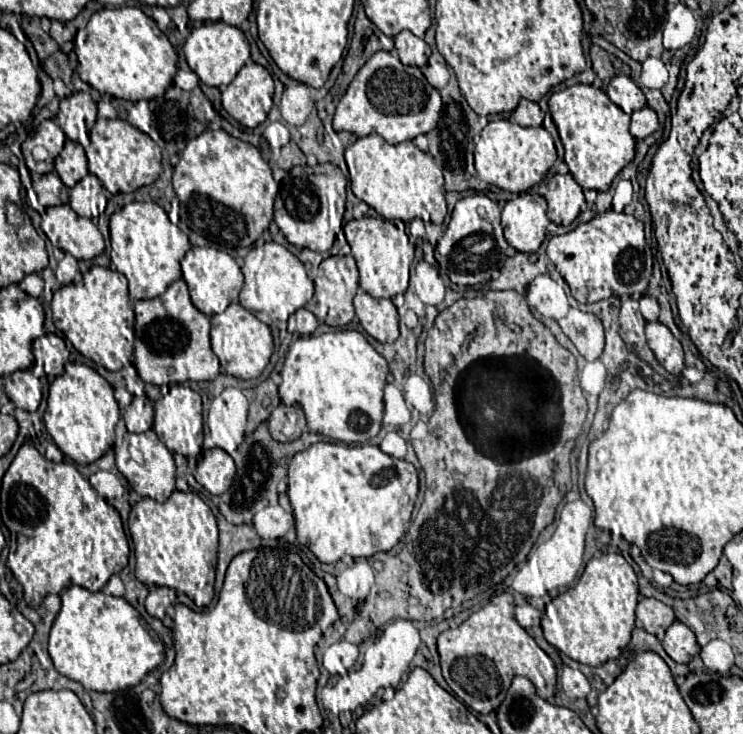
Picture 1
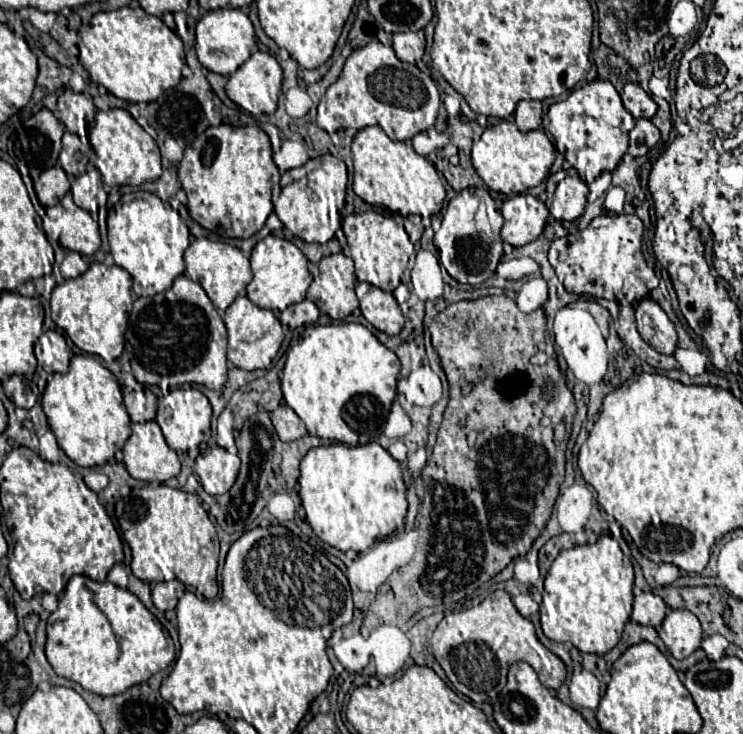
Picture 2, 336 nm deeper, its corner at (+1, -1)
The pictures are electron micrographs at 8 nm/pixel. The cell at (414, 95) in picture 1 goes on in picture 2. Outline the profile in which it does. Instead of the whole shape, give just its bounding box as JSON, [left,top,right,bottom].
[318,40,440,140]

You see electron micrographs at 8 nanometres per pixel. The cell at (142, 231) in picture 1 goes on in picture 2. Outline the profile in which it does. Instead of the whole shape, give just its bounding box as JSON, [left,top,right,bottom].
[108,192,190,296]

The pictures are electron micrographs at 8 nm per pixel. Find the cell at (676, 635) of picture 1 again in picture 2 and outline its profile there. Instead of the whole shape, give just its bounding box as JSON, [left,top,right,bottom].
[660,610,702,660]

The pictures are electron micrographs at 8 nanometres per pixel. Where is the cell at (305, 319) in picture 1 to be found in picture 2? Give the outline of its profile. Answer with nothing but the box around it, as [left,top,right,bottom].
[284,298,320,330]

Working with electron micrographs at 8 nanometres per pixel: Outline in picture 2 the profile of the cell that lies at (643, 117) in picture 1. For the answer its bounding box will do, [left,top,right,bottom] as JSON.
[628,118,660,156]

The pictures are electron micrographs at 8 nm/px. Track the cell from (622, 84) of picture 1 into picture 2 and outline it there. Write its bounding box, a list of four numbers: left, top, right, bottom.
[622,84,656,118]

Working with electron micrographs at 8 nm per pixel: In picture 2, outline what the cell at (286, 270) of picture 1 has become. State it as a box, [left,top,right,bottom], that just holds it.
[248,236,312,312]

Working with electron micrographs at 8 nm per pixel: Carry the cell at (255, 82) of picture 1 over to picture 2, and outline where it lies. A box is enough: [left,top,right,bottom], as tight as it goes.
[226,52,282,118]

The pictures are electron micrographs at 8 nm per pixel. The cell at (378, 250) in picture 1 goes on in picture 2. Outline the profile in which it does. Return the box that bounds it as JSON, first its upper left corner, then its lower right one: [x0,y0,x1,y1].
[342,212,414,292]

